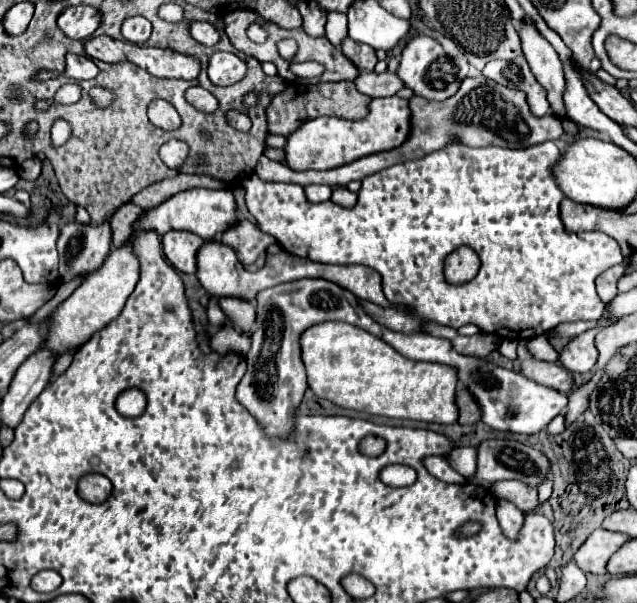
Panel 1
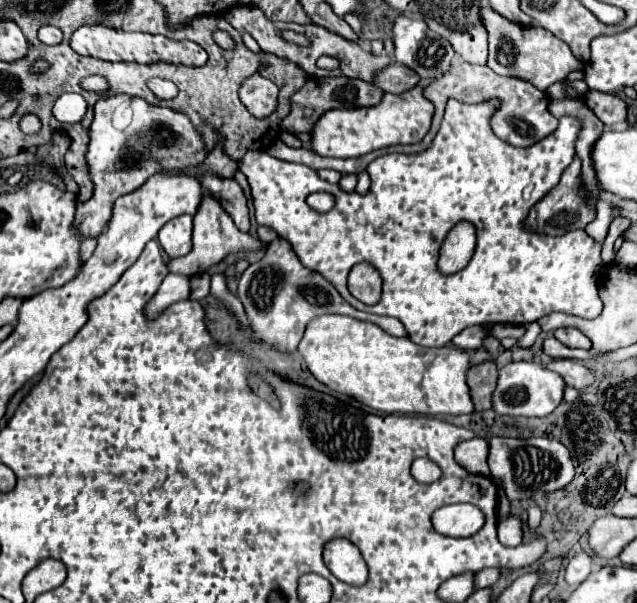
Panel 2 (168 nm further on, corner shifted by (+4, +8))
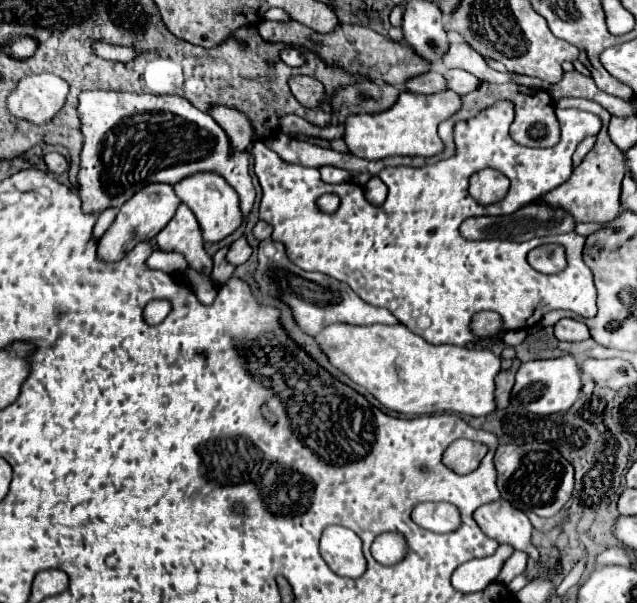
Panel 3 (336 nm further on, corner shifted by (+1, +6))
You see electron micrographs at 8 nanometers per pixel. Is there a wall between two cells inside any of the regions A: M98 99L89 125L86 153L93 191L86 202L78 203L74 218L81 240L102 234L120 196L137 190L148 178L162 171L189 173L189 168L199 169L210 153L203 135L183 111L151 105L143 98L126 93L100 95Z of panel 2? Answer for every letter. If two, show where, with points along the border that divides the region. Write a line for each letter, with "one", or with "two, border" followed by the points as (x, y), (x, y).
A: one

